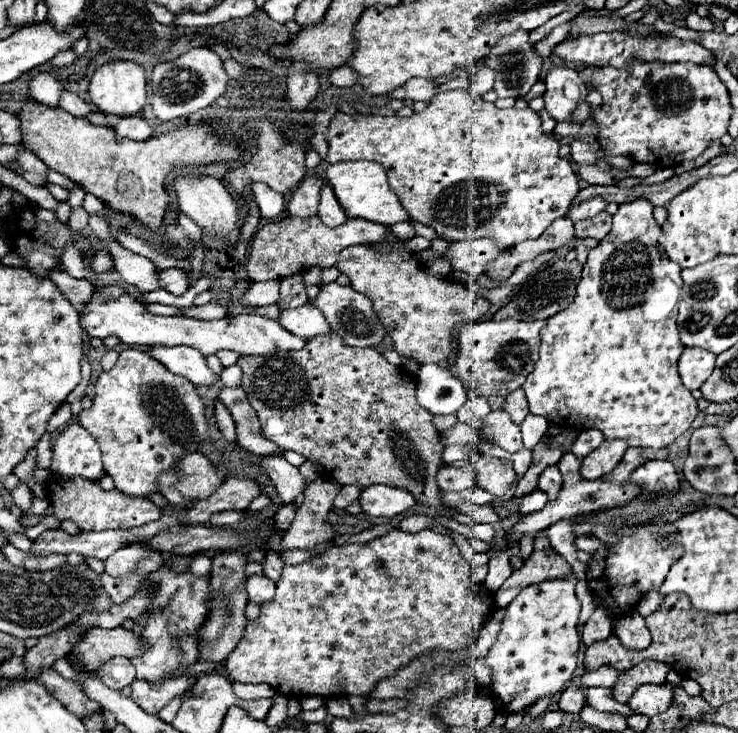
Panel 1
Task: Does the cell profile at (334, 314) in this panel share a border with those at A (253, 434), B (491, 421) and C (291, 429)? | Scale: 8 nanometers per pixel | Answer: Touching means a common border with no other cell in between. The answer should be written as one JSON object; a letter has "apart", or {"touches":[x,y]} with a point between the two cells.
{"A":"apart","B":"apart","C":{"touches":[346,342]}}

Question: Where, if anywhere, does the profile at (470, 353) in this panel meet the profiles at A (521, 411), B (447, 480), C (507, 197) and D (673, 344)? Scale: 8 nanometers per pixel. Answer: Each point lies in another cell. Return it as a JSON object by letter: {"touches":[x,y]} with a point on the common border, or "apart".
{"A":{"touches":[512,391]},"B":"apart","C":"apart","D":{"touches":[538,352]}}

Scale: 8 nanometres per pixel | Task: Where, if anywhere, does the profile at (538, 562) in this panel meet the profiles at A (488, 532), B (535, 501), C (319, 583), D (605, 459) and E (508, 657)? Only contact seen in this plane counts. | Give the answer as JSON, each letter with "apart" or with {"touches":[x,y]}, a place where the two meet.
{"A":"apart","B":"apart","C":{"touches":[494,600]},"D":"apart","E":{"touches":[538,583]}}

